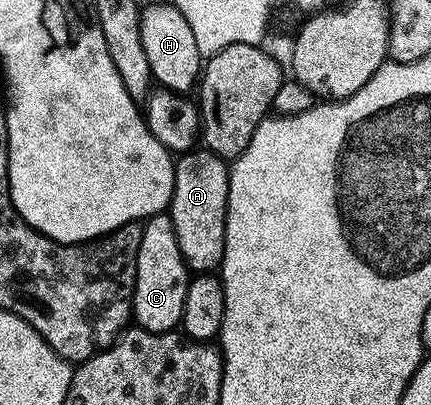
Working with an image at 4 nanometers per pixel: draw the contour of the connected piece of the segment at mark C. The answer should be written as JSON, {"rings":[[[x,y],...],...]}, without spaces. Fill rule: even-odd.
{"rings":[[[171,212],[155,213],[143,222],[136,256],[136,282],[132,288],[132,317],[135,324],[151,333],[171,333],[182,319],[190,270],[180,254]]]}

